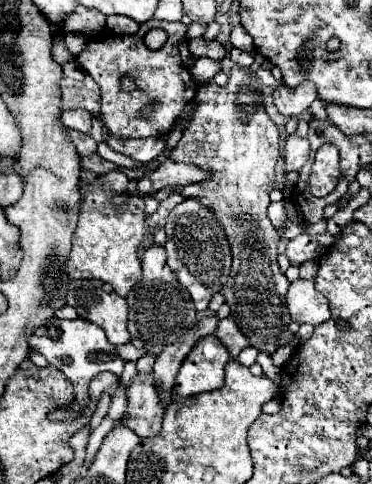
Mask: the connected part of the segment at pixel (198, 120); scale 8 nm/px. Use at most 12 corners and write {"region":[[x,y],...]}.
{"region":[[260,81],[202,85],[170,159],[232,251],[224,299],[250,345],[294,345],[266,213],[282,139]]}

